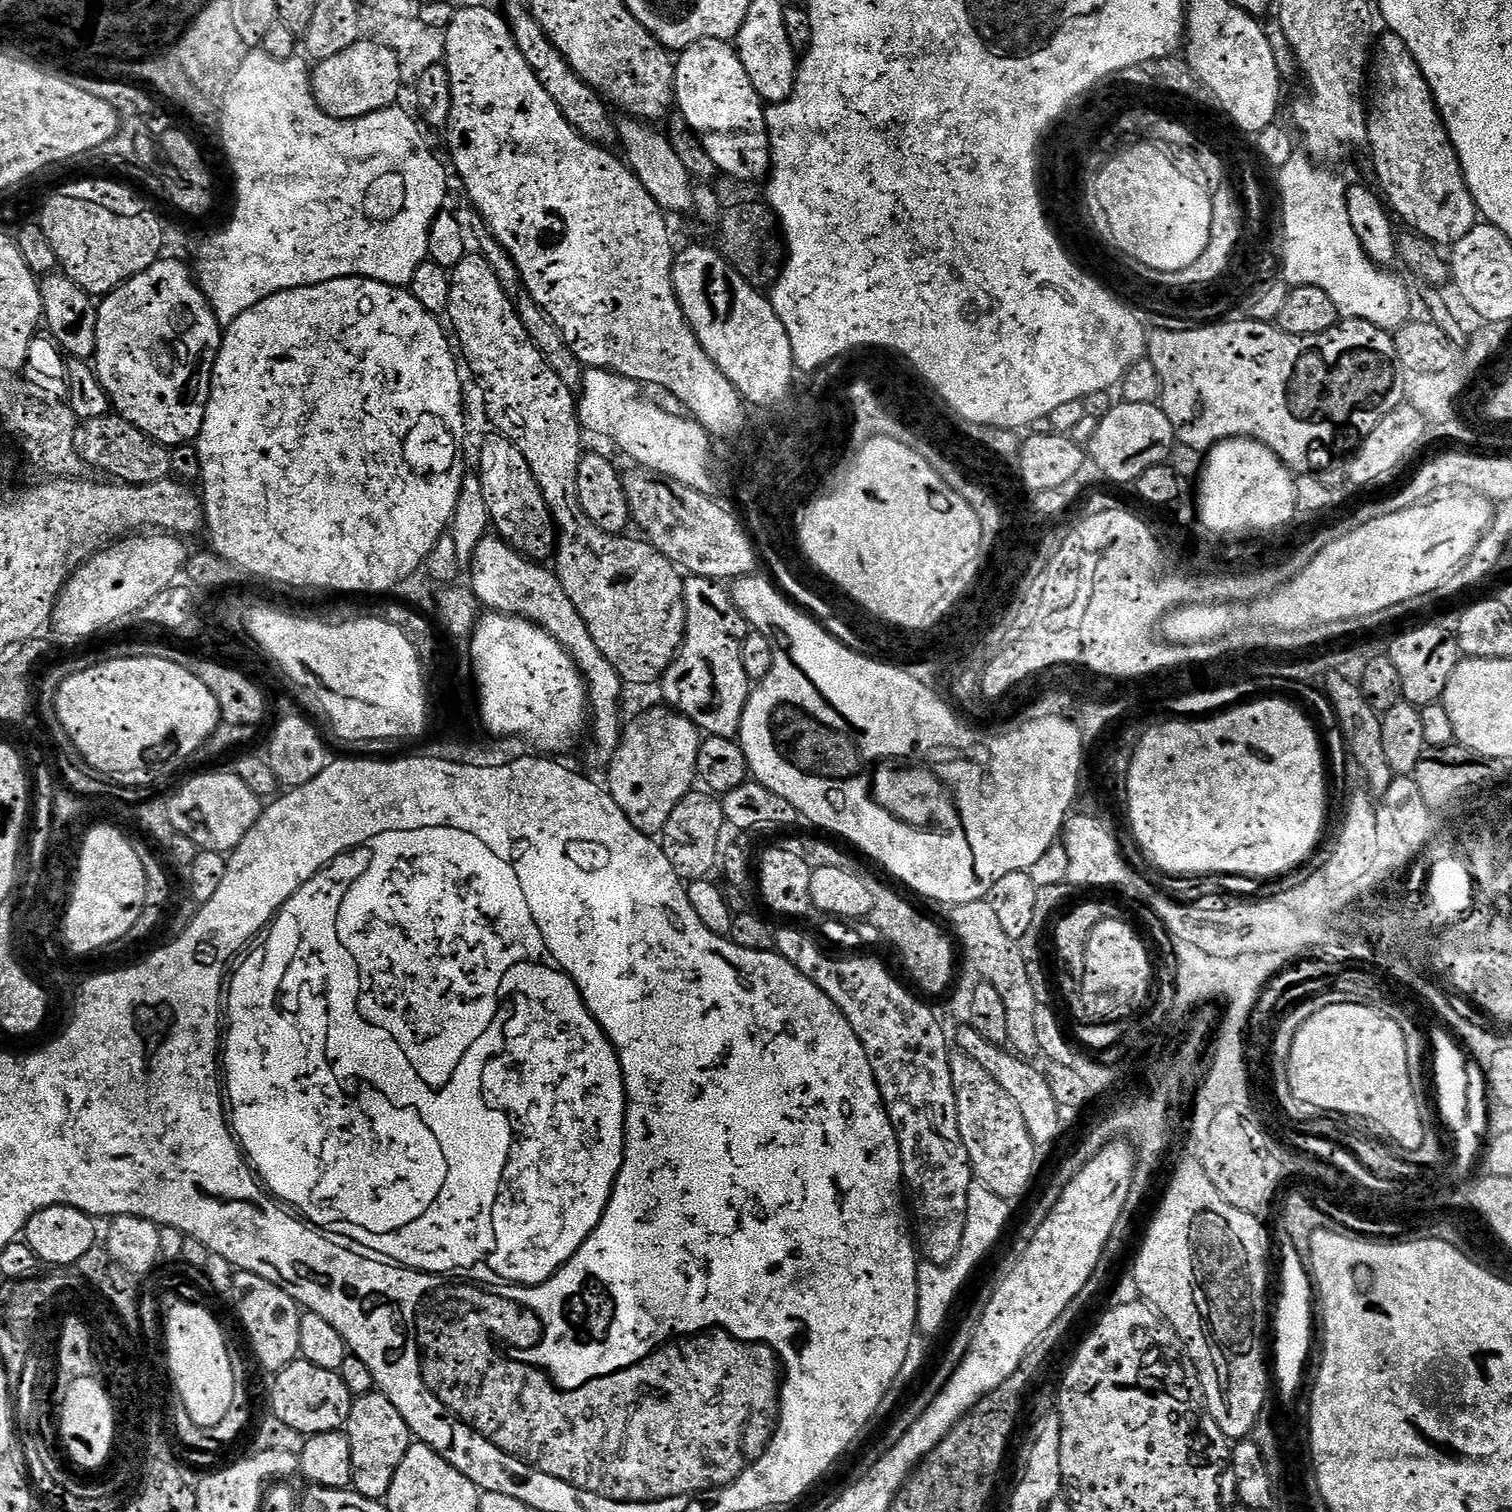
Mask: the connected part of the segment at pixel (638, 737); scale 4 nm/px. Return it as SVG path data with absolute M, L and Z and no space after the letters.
M667 707L652 708L634 719L626 728L622 740L617 743L614 759L608 764L607 789L619 808L634 827L647 836L659 835L666 818L673 813L674 806L688 795L697 779L698 756L702 738L696 725L685 716Z

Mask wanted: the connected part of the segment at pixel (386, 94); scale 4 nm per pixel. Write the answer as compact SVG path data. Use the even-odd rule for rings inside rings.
M360 38L348 49L332 58L319 61L311 69L312 92L316 96L316 107L321 108L326 115L335 120L357 120L371 112L380 112L383 108L391 108L397 103L402 90L400 60L393 48L388 48L383 42L375 44L372 40Z

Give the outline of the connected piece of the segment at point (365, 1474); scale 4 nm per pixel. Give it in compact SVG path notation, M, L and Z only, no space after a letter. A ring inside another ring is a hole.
M373 1390L355 1397L346 1425L346 1456L354 1478L354 1491L359 1496L383 1501L390 1490L390 1482L394 1482L394 1470L398 1470L413 1442L412 1431L406 1426L402 1414L398 1414L394 1402L390 1402L383 1392Z

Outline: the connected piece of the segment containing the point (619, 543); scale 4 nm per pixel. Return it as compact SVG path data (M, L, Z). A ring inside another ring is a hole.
M575 515L557 517L555 574L617 677L627 685L648 686L667 673L684 641L688 606L683 575L645 539L608 533L591 518ZM660 620L672 620L674 626L658 626Z

